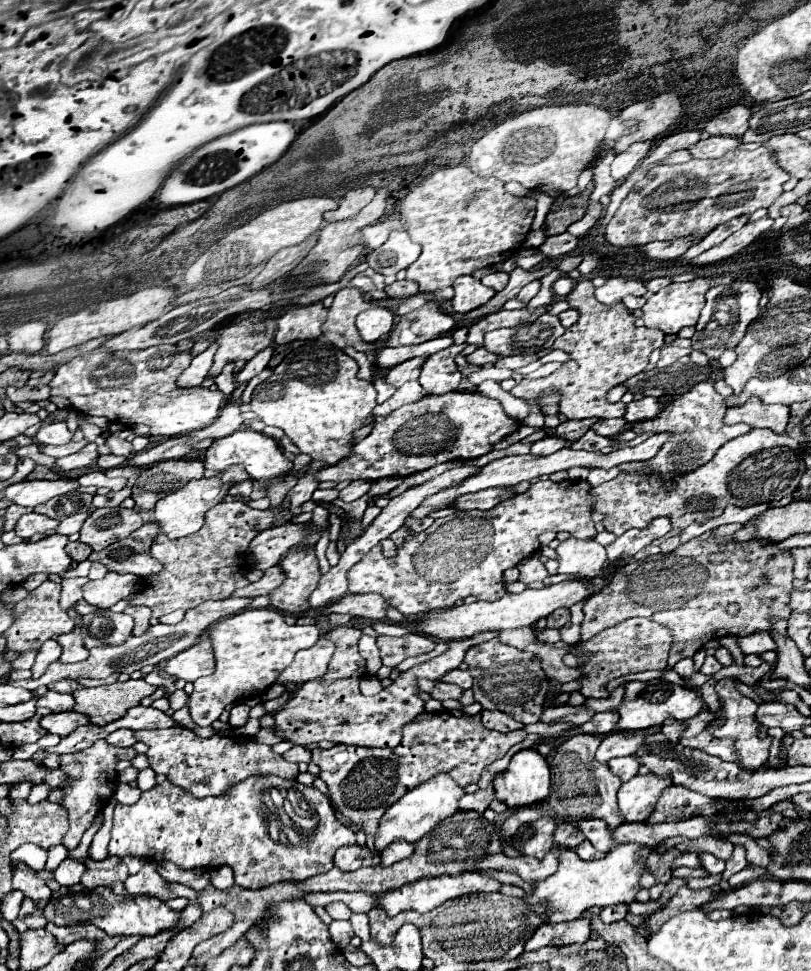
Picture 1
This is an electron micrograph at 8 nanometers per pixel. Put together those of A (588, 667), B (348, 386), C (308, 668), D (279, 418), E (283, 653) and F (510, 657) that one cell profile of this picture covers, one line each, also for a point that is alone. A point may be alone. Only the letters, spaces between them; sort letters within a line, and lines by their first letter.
A
B D
C
E
F

